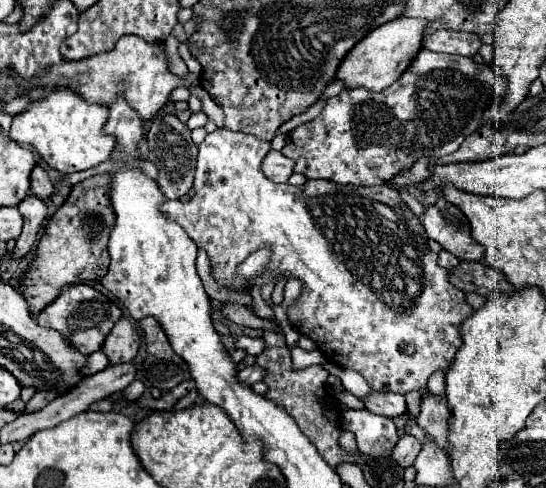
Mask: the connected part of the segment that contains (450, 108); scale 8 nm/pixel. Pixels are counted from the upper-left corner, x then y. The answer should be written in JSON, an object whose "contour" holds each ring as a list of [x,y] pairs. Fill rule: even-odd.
{"contour":[[[421,50],[417,54],[417,58],[413,60],[413,64],[405,70],[405,74],[393,82],[387,90],[381,90],[381,92],[373,92],[373,90],[367,90],[367,88],[343,88],[337,96],[329,98],[325,108],[321,110],[321,114],[307,122],[307,124],[301,124],[297,128],[293,128],[287,136],[285,136],[285,146],[283,146],[283,154],[287,158],[293,158],[295,160],[295,172],[301,172],[305,174],[307,178],[325,178],[325,180],[333,180],[337,184],[353,184],[353,186],[375,186],[375,184],[385,184],[389,178],[393,178],[393,174],[399,174],[401,170],[407,170],[417,158],[421,156],[427,156],[427,158],[439,158],[439,156],[445,156],[445,154],[451,154],[455,152],[461,142],[473,132],[477,130],[477,126],[481,126],[483,118],[485,118],[485,110],[497,106],[497,98],[499,94],[505,94],[507,92],[507,80],[499,76],[499,72],[491,66],[491,64],[477,64],[473,58],[467,58],[467,56],[459,56],[459,54],[437,54],[437,52],[429,52],[429,50]]]}

